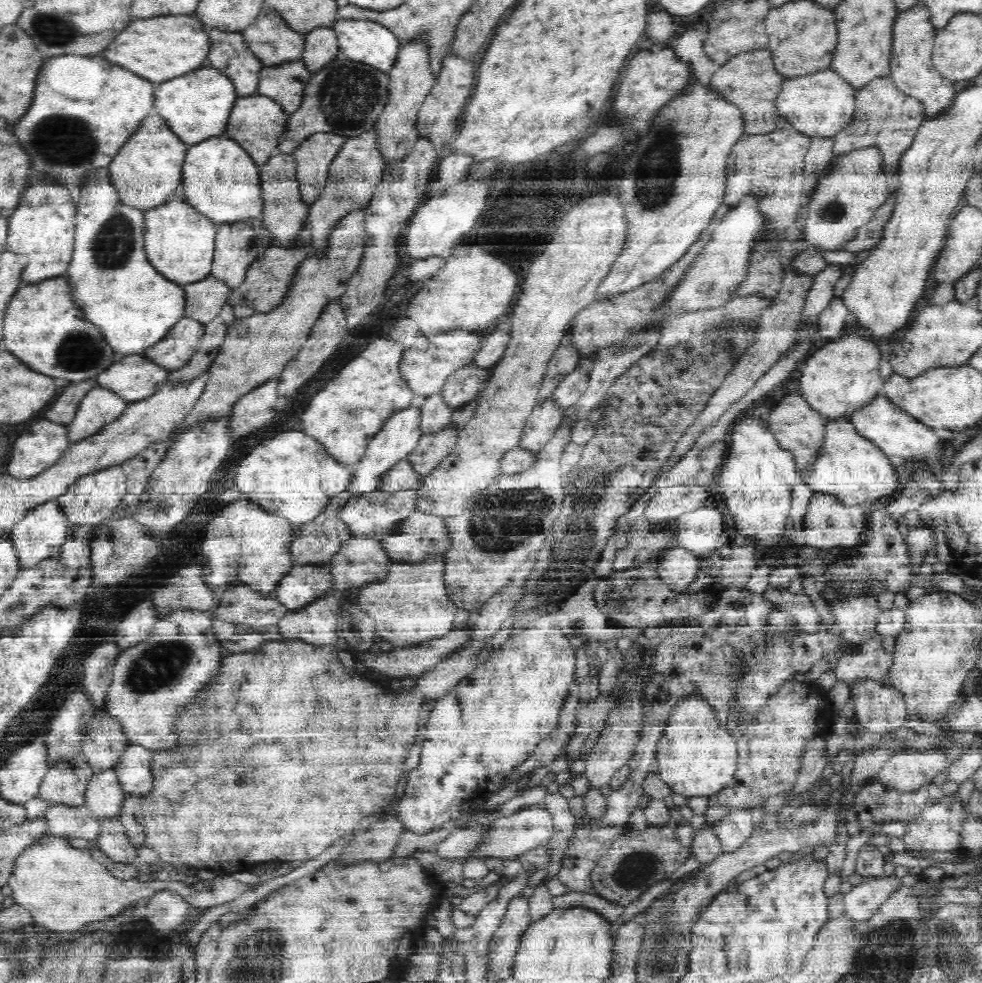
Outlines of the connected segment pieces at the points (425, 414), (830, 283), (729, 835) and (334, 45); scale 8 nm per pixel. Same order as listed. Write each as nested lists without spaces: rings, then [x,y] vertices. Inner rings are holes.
[[[442,389],[425,397],[424,403],[417,408],[419,412],[419,427],[423,434],[442,430],[450,421],[456,409],[446,403]]]
[[[827,261],[825,267],[816,274],[814,284],[808,292],[808,300],[806,300],[802,320],[806,319],[806,316],[808,316],[808,320],[812,320],[835,298],[834,286],[844,275],[844,266],[845,264],[836,261]]]
[[[734,809],[714,823],[712,829],[721,843],[723,853],[734,852],[756,832],[751,822],[750,810]]]
[[[318,27],[305,35],[306,48],[302,60],[316,74],[341,53],[338,37],[331,27]]]

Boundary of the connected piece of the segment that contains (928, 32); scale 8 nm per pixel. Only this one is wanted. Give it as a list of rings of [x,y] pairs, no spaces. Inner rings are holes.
[[[919,4],[899,12],[893,29],[894,42],[890,59],[892,82],[904,95],[922,104],[922,116],[925,121],[940,118],[955,105],[959,94],[955,82],[941,76],[932,67],[932,49],[937,31],[930,22],[929,12]]]

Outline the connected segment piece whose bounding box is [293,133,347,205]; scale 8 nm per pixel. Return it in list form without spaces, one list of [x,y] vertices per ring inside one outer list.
[[[319,133],[310,136],[293,152],[298,163],[298,184],[302,198],[308,205],[322,196],[322,190],[328,182],[330,164],[340,154],[346,140],[339,133]]]

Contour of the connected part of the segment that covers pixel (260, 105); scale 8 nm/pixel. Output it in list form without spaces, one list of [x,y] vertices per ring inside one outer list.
[[[248,95],[239,97],[228,121],[226,136],[238,141],[250,153],[250,156],[260,166],[277,153],[287,130],[291,113],[286,111],[276,100],[262,95]]]

